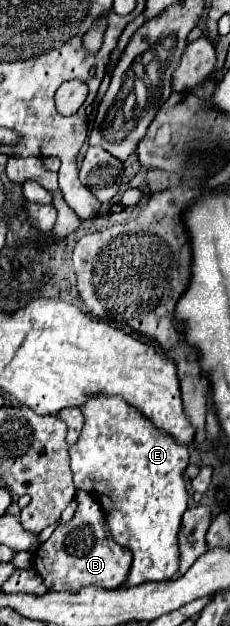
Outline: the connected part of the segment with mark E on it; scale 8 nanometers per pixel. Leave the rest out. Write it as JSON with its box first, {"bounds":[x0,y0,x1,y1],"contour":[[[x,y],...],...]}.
{"bounds":[69,396,189,587],"contour":[[[119,396],[87,398],[81,410],[83,430],[79,440],[69,446],[73,482],[77,490],[85,490],[97,496],[115,542],[133,552],[131,570],[121,587],[135,586],[149,580],[169,580],[179,566],[177,530],[181,516],[187,510],[187,490],[183,472],[189,464],[189,450],[185,446],[179,446],[179,442],[175,442],[175,438],[171,438],[169,434],[163,434],[163,430],[155,428],[151,420],[143,418],[139,410],[127,406],[127,402],[123,402],[123,398]]]}

